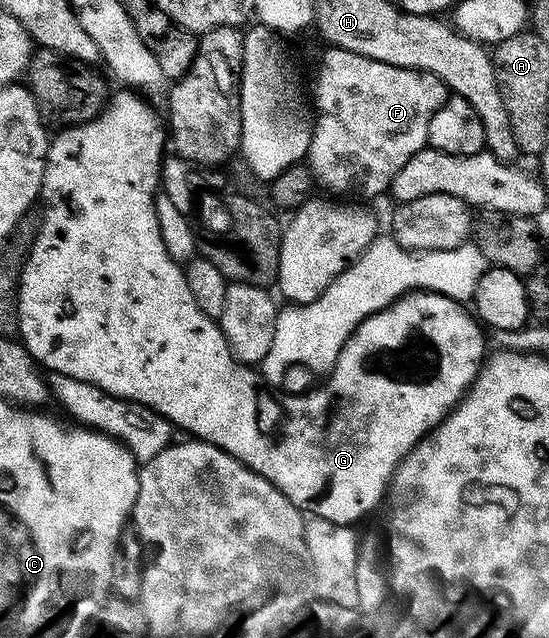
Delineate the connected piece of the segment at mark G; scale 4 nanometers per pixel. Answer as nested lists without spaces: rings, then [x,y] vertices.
[[[119,91],[119,93],[110,98],[106,104],[106,108],[99,116],[92,119],[92,121],[86,121],[84,125],[69,125],[58,130],[59,134],[50,138],[47,146],[47,159],[43,166],[43,188],[41,190],[41,205],[43,201],[43,209],[41,208],[41,220],[39,222],[39,234],[35,237],[35,242],[31,248],[31,253],[27,257],[26,263],[23,264],[23,274],[19,280],[19,332],[18,336],[21,338],[21,344],[26,349],[28,355],[34,358],[34,360],[42,366],[44,370],[52,369],[53,374],[60,377],[72,377],[73,379],[81,379],[85,383],[93,383],[97,387],[101,387],[106,393],[111,393],[115,397],[123,397],[127,401],[135,401],[139,405],[149,407],[153,412],[159,413],[171,422],[172,426],[184,429],[184,434],[190,435],[192,438],[200,441],[207,441],[210,445],[216,445],[221,451],[225,451],[233,459],[240,461],[246,469],[251,469],[257,475],[261,475],[269,482],[273,487],[277,487],[277,491],[281,491],[281,495],[285,495],[297,508],[304,514],[310,515],[312,518],[321,521],[330,521],[332,525],[350,525],[354,526],[355,521],[362,519],[366,513],[371,513],[379,505],[379,500],[386,498],[389,493],[389,486],[392,484],[395,476],[395,470],[399,468],[404,457],[415,448],[417,442],[423,440],[428,433],[431,432],[435,426],[441,424],[447,414],[452,412],[458,406],[459,402],[463,400],[465,394],[470,390],[472,381],[475,380],[475,376],[478,375],[480,368],[485,360],[485,352],[483,353],[483,333],[480,322],[476,320],[470,312],[466,313],[464,306],[458,301],[454,301],[452,297],[446,297],[440,293],[429,293],[426,291],[408,291],[403,294],[399,300],[393,302],[387,309],[382,309],[381,312],[375,313],[372,317],[366,317],[354,331],[351,333],[351,337],[345,343],[345,347],[341,347],[341,355],[337,359],[335,368],[331,370],[327,381],[323,386],[312,388],[306,393],[300,393],[298,395],[283,395],[280,396],[280,401],[274,397],[272,390],[265,384],[262,376],[252,366],[245,365],[243,362],[238,361],[235,354],[231,352],[229,343],[225,339],[223,330],[219,328],[218,320],[209,315],[205,315],[205,311],[201,311],[201,307],[197,307],[197,299],[193,299],[193,295],[189,291],[189,283],[187,282],[187,275],[182,264],[179,264],[173,258],[170,257],[169,251],[166,250],[165,243],[162,241],[161,227],[158,226],[158,213],[155,210],[157,194],[161,189],[161,174],[163,171],[163,162],[165,160],[165,152],[163,153],[163,141],[165,145],[165,125],[159,117],[142,101],[140,94],[135,91]]]

